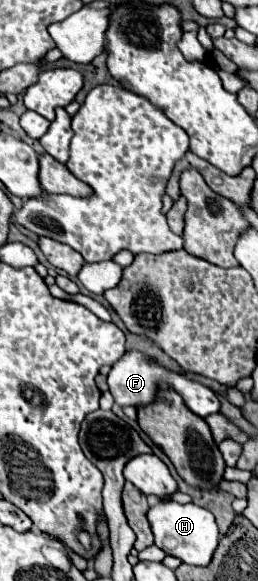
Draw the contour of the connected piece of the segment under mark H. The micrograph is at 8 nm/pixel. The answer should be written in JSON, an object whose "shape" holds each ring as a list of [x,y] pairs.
{"shape":[[[158,501],[154,507],[148,509],[148,521],[152,527],[152,533],[156,537],[156,545],[164,549],[168,555],[174,555],[190,565],[208,565],[212,559],[212,553],[218,545],[218,527],[214,521],[214,515],[198,507],[194,503],[180,505],[176,501]]]}

